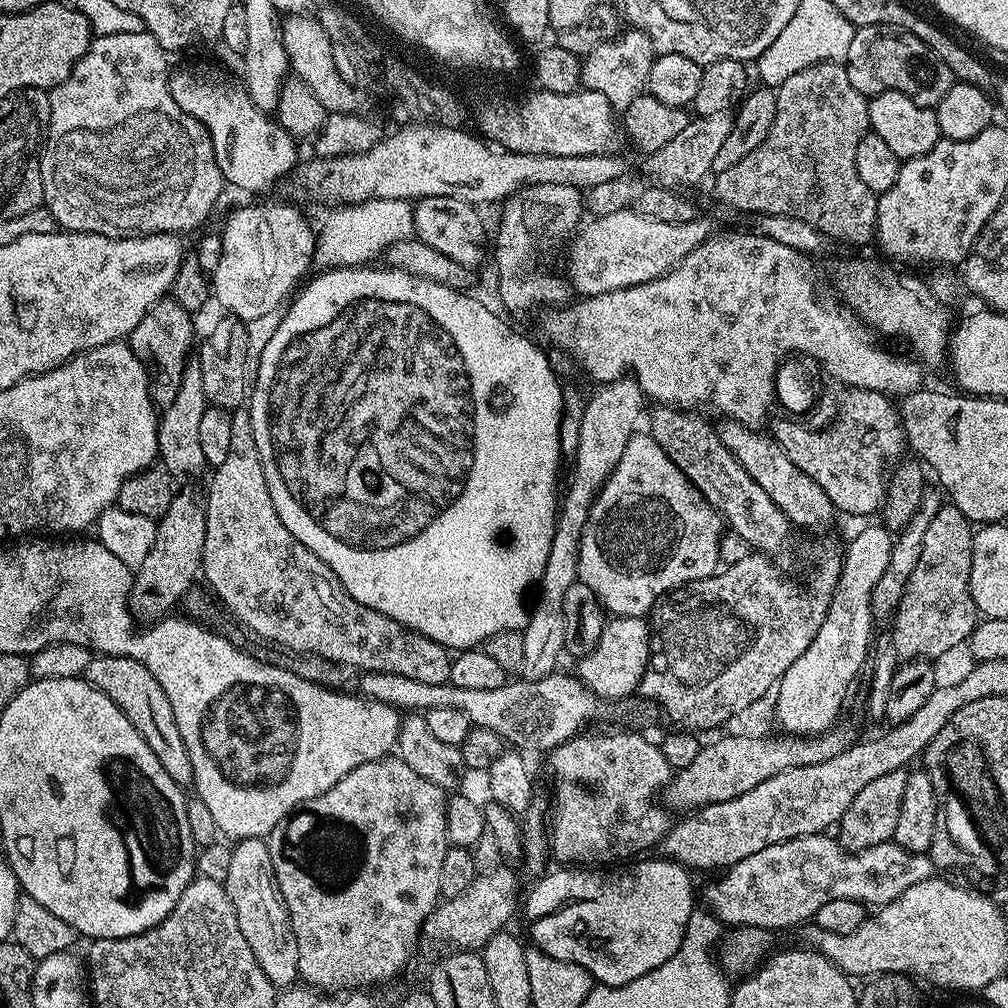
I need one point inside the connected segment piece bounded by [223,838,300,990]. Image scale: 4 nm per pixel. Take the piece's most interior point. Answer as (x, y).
(250, 884)

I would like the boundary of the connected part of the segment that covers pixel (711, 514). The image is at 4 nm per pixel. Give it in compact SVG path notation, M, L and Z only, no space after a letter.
M640 430L633 435L626 450L622 453L621 461L614 466L614 470L609 474L608 480L601 486L600 493L593 502L589 512L588 524L584 528L581 538L581 552L579 562L579 583L590 586L594 594L600 599L601 604L612 616L642 616L647 617L652 609L656 607L658 601L667 596L676 588L681 588L692 580L701 580L713 575L717 571L720 560L720 531L725 531L726 524L719 512L700 495L697 488L684 476L678 465L667 456L666 450L662 448L656 439L649 435L647 431Z

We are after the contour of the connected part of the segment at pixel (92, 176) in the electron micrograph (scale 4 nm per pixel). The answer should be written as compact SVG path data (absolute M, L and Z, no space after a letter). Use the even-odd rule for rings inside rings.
M148 31L96 36L91 46L86 50L86 54L82 54L80 61L74 66L74 70L68 75L68 78L48 92L52 123L46 133L46 139L40 154L40 173L44 183L44 204L48 212L54 214L57 225L61 229L69 232L93 232L103 236L123 237L153 236L155 232L185 234L184 232L190 231L191 228L198 227L211 214L212 207L219 202L220 195L223 194L224 188L226 189L226 181L216 161L212 136L202 126L202 122L198 122L190 114L183 112L178 106L178 102L172 104L174 98L164 100L164 112L160 112L160 104L156 104L156 108L144 108L144 104L140 104L140 108L136 108L136 112L140 112L140 116L144 116L144 120L148 120L148 128L144 128L144 132L124 132L124 124L108 124L108 120L116 120L116 108L104 108L104 104L116 104L116 88L112 88L112 84L108 84L108 92L104 92L104 84L100 84L100 80L104 80L104 76L112 76L112 80L144 80L144 76L148 76L148 80L168 80L170 72L167 59L169 60L169 57L162 45ZM144 64L148 64L148 72L140 72L140 68L144 68ZM92 68L128 68L128 72L92 72Z

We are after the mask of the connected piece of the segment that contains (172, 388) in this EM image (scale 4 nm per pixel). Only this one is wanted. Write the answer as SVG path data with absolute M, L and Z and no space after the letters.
M165 298L159 300L151 310L134 326L130 337L130 343L137 356L148 362L153 356L156 359L156 372L154 368L154 387L152 388L152 399L157 405L167 406L174 402L174 394L178 394L180 383L184 377L184 369L189 363L188 351L193 351L192 335L196 328L192 325L193 313L188 312L177 300Z

